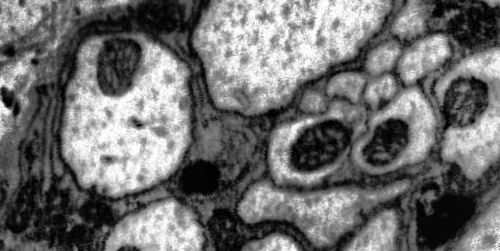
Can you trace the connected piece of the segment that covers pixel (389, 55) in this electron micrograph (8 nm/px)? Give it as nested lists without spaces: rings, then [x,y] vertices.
[[[395,38],[387,40],[387,42],[381,42],[377,46],[371,46],[365,54],[365,64],[363,64],[365,74],[375,78],[377,74],[393,72],[401,52],[403,52],[403,44]]]

